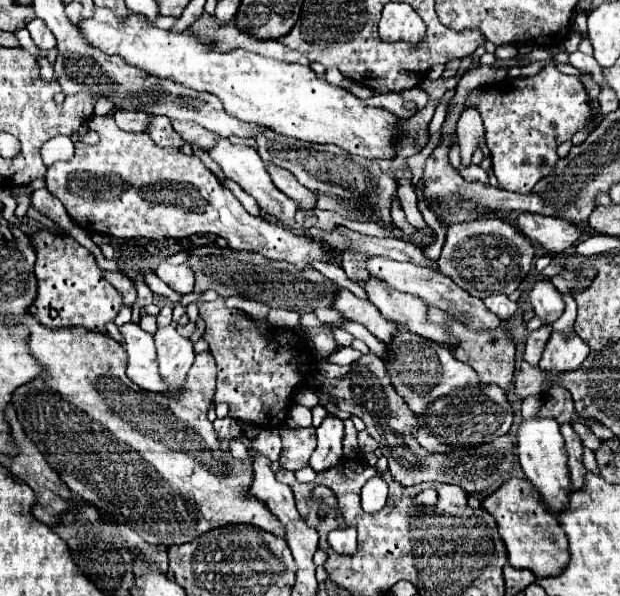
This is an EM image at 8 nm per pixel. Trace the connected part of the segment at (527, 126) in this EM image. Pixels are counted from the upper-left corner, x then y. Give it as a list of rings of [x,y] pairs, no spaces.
[[[548,61],[538,75],[504,79],[500,83],[474,89],[466,101],[466,107],[476,105],[486,129],[486,145],[492,153],[492,169],[502,189],[530,193],[530,189],[550,173],[558,159],[556,147],[568,141],[576,131],[584,127],[590,113],[590,99],[584,85],[574,75],[564,75],[556,69],[554,61]]]

